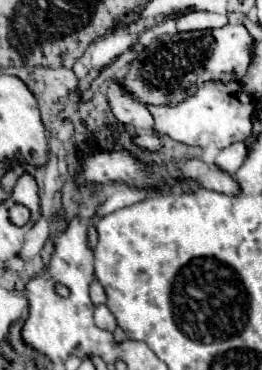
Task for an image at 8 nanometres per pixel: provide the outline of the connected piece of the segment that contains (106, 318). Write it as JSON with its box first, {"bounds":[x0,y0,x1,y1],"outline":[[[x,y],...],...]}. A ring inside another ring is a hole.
{"bounds":[94,304,118,332],"outline":[[[104,304],[96,308],[96,312],[94,312],[94,322],[96,322],[98,328],[108,330],[108,332],[114,332],[116,326],[118,326],[118,324],[116,324],[116,318],[112,316],[112,312],[110,312]]]}

